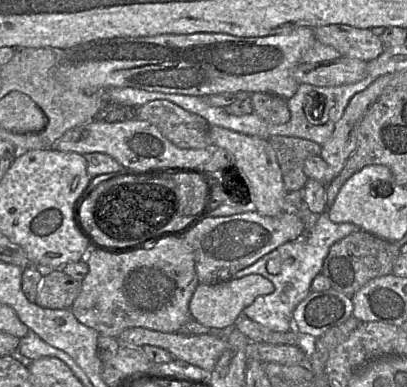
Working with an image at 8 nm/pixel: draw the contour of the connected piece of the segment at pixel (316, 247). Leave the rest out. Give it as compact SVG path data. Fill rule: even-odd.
M327 212L322 213L316 216L316 223L311 230L305 230L297 239L280 245L254 264L238 271L234 278L256 274L263 276L274 286L274 291L271 294L257 297L251 305L246 307L243 316L273 331L285 332L295 329L292 320L293 310L311 291L311 283L321 273L330 247L358 229L352 223L334 223ZM273 258L281 260L278 274L271 274L267 270L267 263Z

